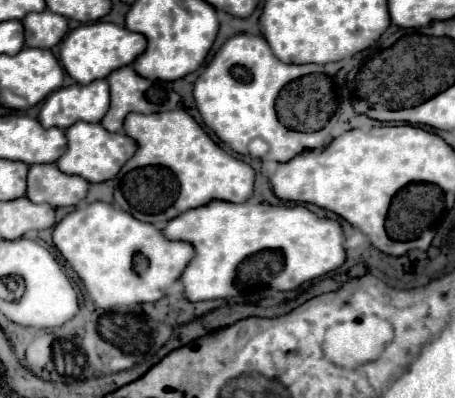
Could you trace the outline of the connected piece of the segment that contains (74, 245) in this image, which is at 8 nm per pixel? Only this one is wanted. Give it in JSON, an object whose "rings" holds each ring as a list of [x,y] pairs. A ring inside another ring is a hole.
{"rings":[[[102,201],[68,213],[54,227],[52,243],[78,275],[92,303],[100,309],[162,299],[164,291],[180,277],[190,257],[194,257],[194,249],[184,241],[166,241],[154,225],[134,221],[130,213]],[[140,255],[146,259],[144,271],[134,269],[134,261]]]}

